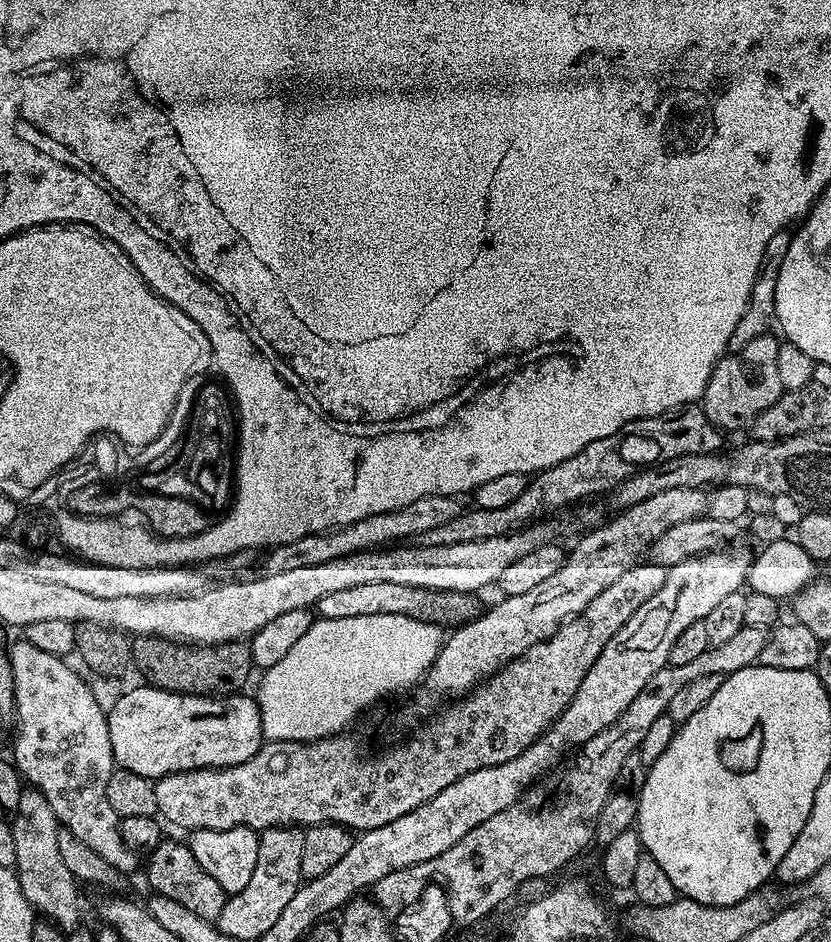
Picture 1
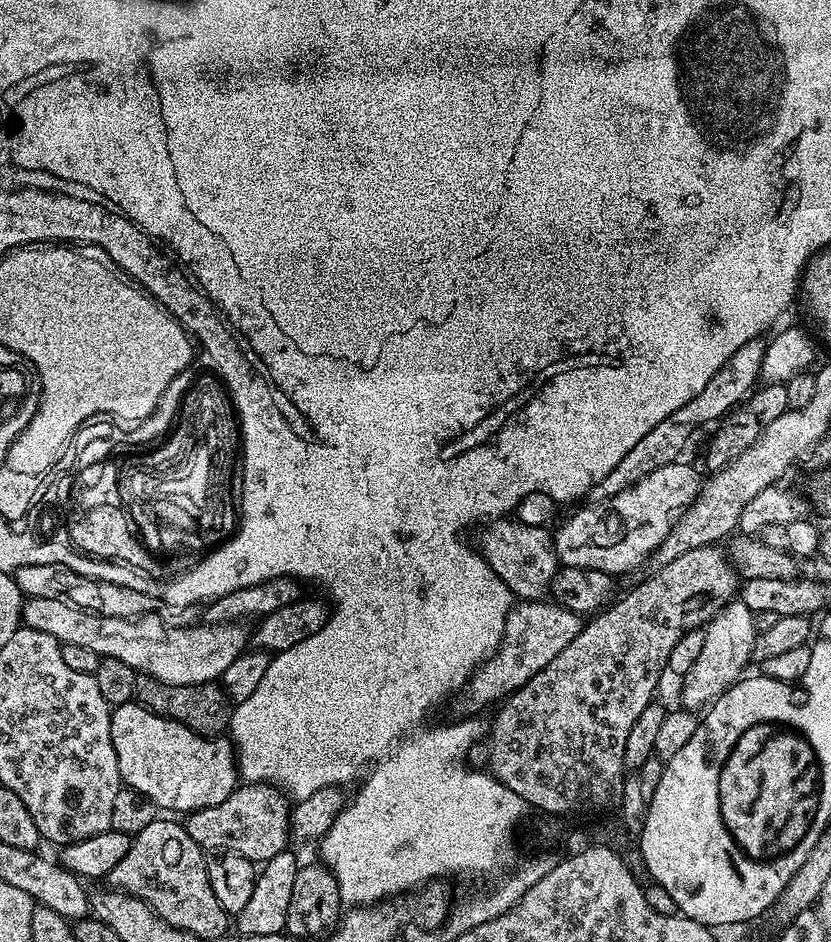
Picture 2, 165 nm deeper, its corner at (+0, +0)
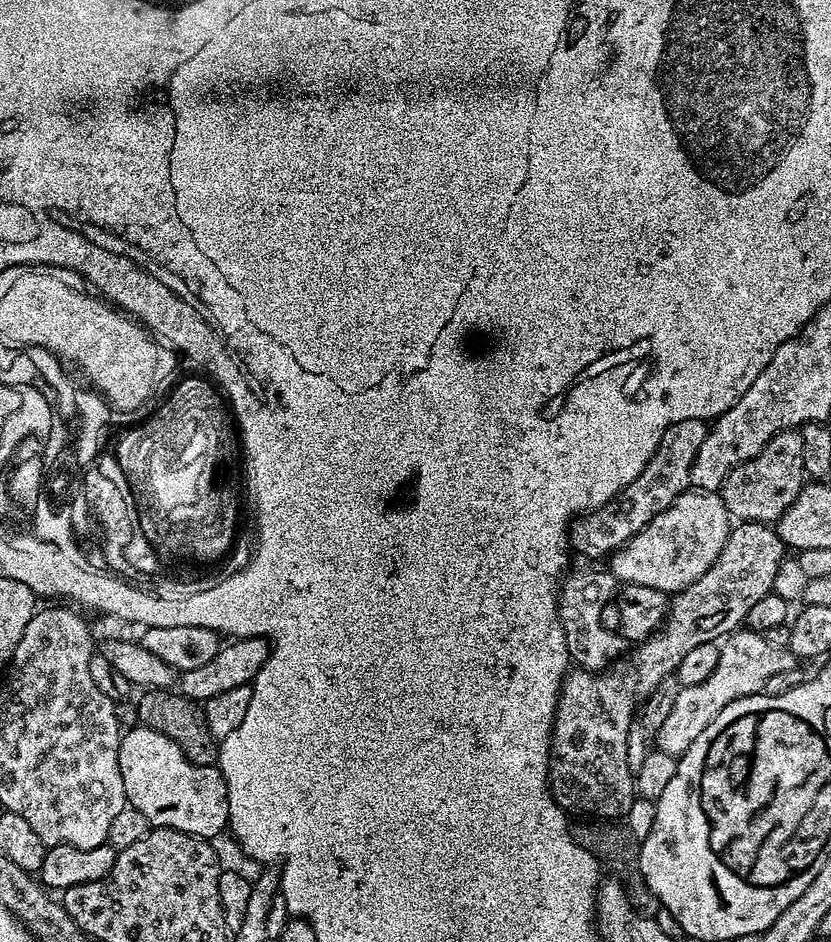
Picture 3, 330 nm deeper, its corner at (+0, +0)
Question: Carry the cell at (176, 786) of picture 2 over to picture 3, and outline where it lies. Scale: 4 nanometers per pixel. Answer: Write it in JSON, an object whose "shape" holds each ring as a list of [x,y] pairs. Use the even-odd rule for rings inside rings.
{"shape":[[[143,726],[129,728],[120,737],[120,749],[118,750],[118,766],[122,770],[122,786],[124,787],[124,798],[127,807],[139,810],[140,813],[146,814],[149,825],[152,828],[173,828],[179,832],[185,832],[191,836],[199,836],[201,838],[216,838],[220,831],[228,828],[228,787],[226,786],[226,778],[220,773],[216,764],[192,764],[186,758],[186,754],[180,747],[170,738],[166,738],[166,734],[162,734],[158,730],[150,730]]]}

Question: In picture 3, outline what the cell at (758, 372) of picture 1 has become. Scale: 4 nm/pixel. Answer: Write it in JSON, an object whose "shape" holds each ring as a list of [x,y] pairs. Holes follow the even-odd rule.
{"shape":[[[785,430],[779,432],[753,460],[730,470],[718,489],[718,495],[733,521],[753,520],[759,524],[771,525],[792,505],[794,498],[798,498],[805,483],[802,438],[799,431]]]}

